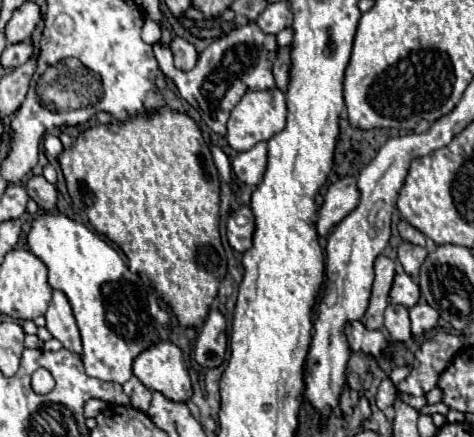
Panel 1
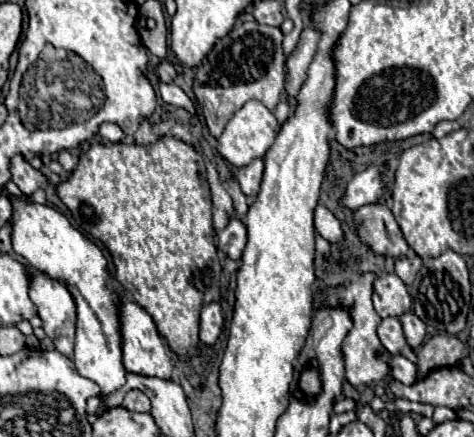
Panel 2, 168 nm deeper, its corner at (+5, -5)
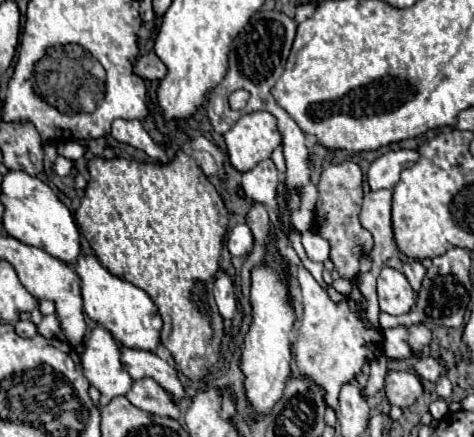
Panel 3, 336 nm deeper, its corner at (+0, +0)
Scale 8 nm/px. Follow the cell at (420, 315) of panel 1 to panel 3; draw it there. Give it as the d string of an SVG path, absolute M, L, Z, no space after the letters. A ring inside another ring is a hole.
M413 324L409 326L409 346L411 350L419 352L431 342L431 332L423 324Z

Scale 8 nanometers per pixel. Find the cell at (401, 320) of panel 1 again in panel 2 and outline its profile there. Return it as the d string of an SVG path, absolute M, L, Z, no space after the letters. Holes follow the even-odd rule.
M396 317L382 319L382 323L378 327L378 337L380 337L380 343L392 355L400 355L404 345L406 345L406 339L404 339L404 333L402 333L402 325L400 325L400 321Z

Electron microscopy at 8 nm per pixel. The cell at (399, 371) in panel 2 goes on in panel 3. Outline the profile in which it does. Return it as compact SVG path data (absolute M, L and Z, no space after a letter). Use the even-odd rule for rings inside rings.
M427 356L427 358L417 358L417 362L413 364L413 370L415 370L415 374L417 374L419 378L429 380L429 382L437 382L439 376L441 376L441 372L443 372L441 364L439 364L435 358L431 358L431 356Z

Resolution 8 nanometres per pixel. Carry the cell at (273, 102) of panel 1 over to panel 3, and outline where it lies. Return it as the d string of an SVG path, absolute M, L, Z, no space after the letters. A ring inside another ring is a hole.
M267 110L241 116L225 134L225 144L231 166L239 172L251 170L261 160L267 160L279 146L275 116Z

